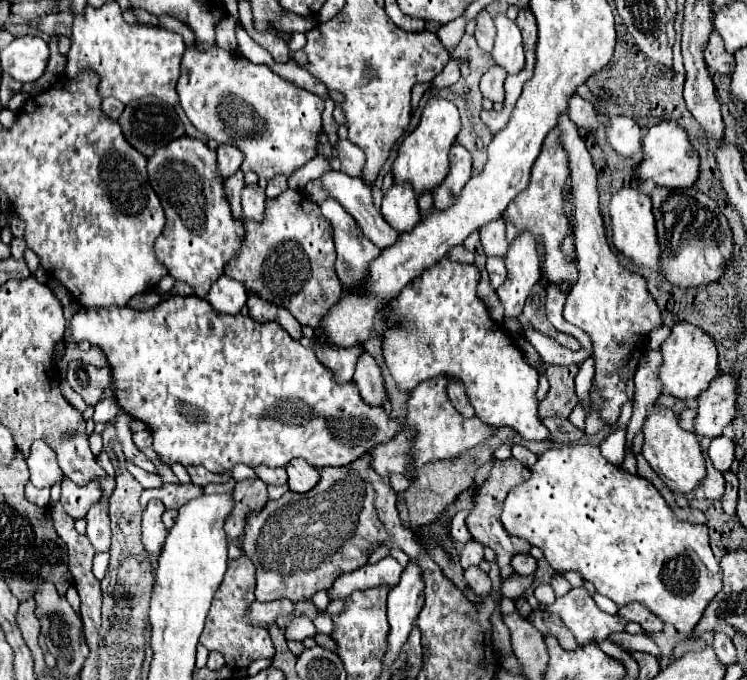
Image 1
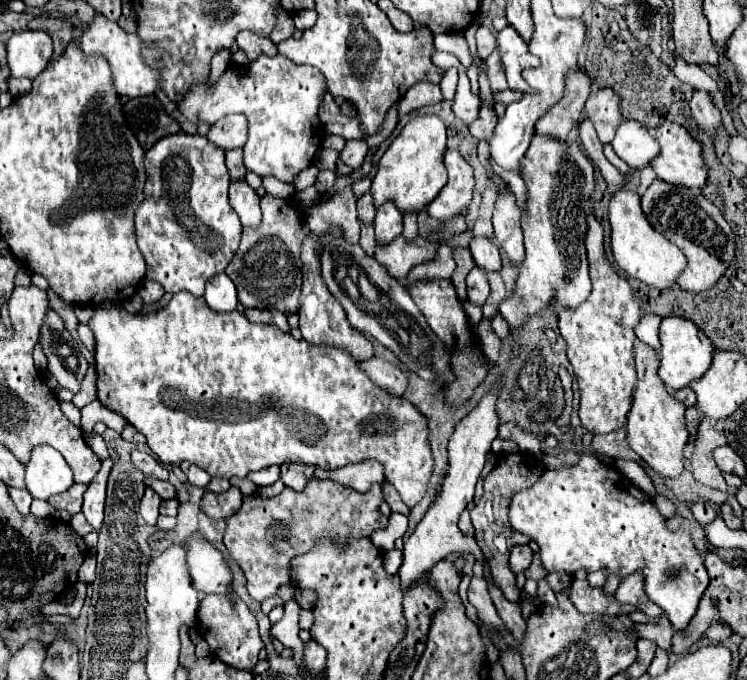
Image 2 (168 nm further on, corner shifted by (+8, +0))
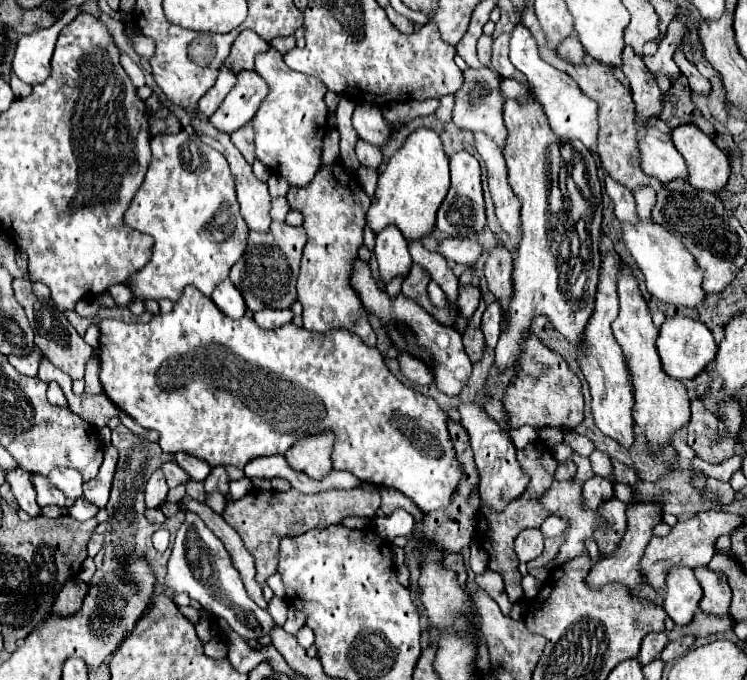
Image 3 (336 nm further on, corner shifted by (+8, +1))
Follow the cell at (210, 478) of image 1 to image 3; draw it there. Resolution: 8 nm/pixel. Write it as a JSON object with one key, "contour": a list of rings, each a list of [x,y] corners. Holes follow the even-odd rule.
{"contour":[[[184,452],[176,454],[174,460],[176,460],[176,464],[190,476],[190,480],[196,480],[196,482],[204,482],[206,476],[208,476],[210,470],[212,470],[212,468],[208,466],[208,462],[198,460],[198,458],[194,458],[194,456],[190,456],[190,454],[184,454]]]}

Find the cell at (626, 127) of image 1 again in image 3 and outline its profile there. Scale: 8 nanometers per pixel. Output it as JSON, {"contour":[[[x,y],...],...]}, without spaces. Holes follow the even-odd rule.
{"contour":[[[650,124],[638,126],[636,132],[640,166],[648,176],[658,178],[662,184],[686,178],[686,162],[670,140],[670,128],[666,132],[652,128]]]}

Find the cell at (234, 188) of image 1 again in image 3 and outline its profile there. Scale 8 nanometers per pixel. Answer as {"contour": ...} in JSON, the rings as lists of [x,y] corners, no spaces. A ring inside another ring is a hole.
{"contour":[[[252,124],[242,126],[240,130],[236,130],[236,134],[230,136],[232,144],[240,150],[240,154],[246,158],[248,164],[252,164],[254,158],[254,132],[252,132]]]}

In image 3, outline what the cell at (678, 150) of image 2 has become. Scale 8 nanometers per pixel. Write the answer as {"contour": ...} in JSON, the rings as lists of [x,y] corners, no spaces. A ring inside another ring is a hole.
{"contour":[[[696,126],[672,128],[672,142],[688,166],[688,182],[698,190],[718,192],[726,186],[730,164],[726,154]]]}

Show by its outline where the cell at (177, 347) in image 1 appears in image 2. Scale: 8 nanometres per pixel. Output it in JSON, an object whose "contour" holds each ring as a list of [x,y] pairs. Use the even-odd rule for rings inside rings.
{"contour":[[[178,291],[170,299],[170,303],[154,311],[150,315],[130,315],[120,303],[102,303],[94,317],[90,319],[90,329],[96,337],[96,371],[98,371],[98,399],[108,409],[120,413],[130,425],[134,425],[146,439],[148,447],[158,455],[162,463],[180,463],[190,461],[202,467],[212,477],[246,477],[250,471],[260,471],[270,465],[282,463],[306,463],[316,465],[322,469],[338,469],[350,463],[362,463],[366,459],[374,459],[384,467],[384,479],[396,487],[402,501],[408,507],[420,503],[426,495],[428,481],[434,471],[434,457],[430,447],[430,429],[428,419],[404,397],[390,395],[388,391],[380,389],[370,381],[370,377],[360,369],[360,361],[354,359],[346,349],[332,347],[332,345],[312,345],[304,339],[294,339],[290,333],[276,329],[274,325],[254,325],[242,313],[216,313],[212,311],[204,297],[194,297],[188,291]]]}

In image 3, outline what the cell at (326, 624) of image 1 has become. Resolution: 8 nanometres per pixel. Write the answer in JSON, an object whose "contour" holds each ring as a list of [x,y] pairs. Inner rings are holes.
{"contour":[[[290,608],[290,610],[288,610],[288,620],[286,620],[286,624],[284,624],[284,630],[290,632],[292,635],[296,635],[296,632],[298,632],[302,626],[304,626],[304,616],[302,616],[296,608]]]}

